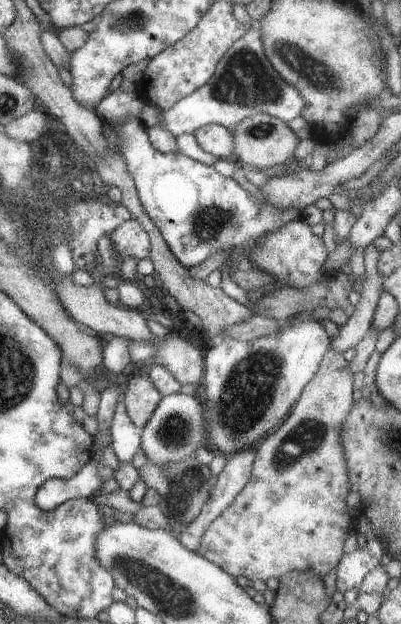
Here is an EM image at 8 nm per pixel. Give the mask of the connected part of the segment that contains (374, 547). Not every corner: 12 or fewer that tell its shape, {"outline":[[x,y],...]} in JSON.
{"outline":[[372,530],[365,546],[344,553],[334,566],[340,593],[379,565],[384,549]]}

